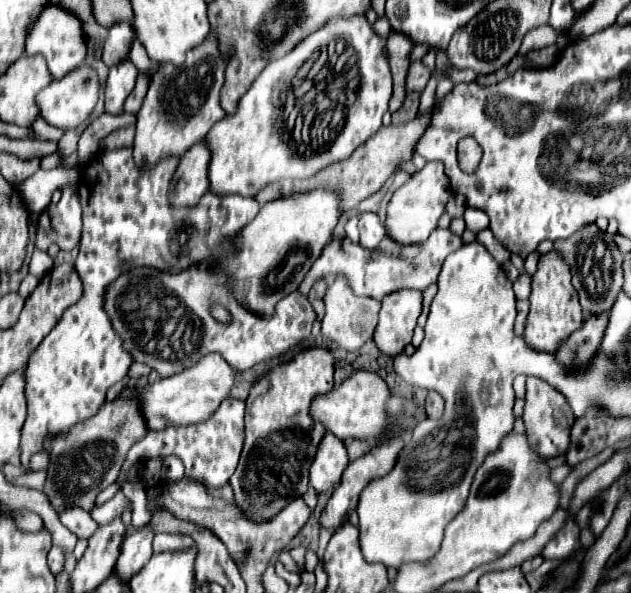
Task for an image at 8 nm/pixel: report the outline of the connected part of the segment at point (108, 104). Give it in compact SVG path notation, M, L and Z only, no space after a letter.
M123 59L121 63L109 69L109 77L105 83L105 111L107 113L111 115L123 113L123 103L135 87L137 73L139 73L137 67L129 59Z

